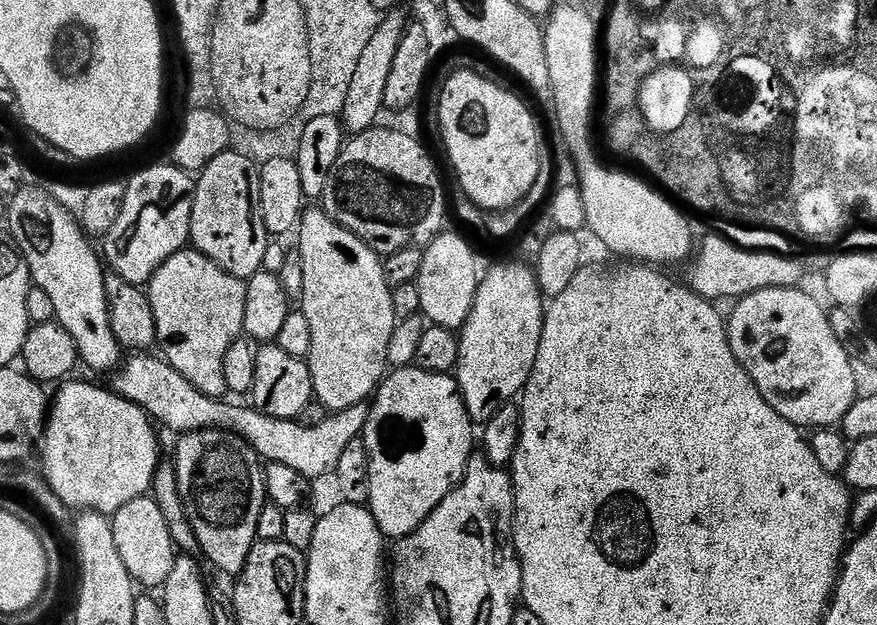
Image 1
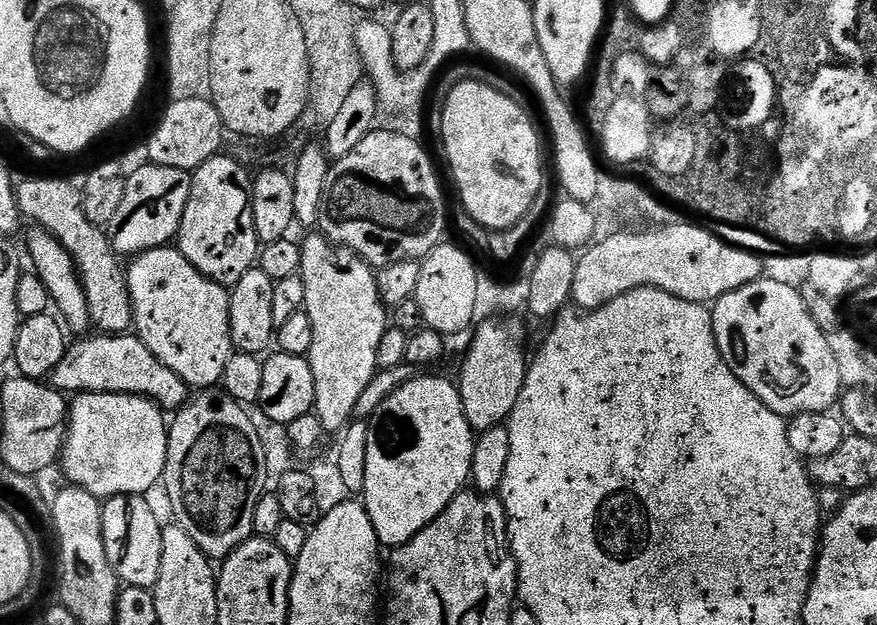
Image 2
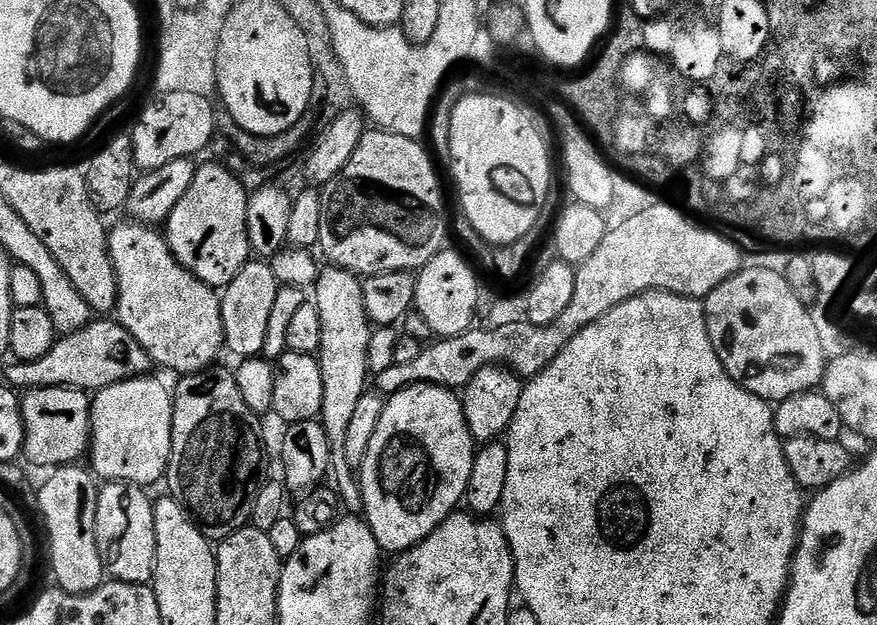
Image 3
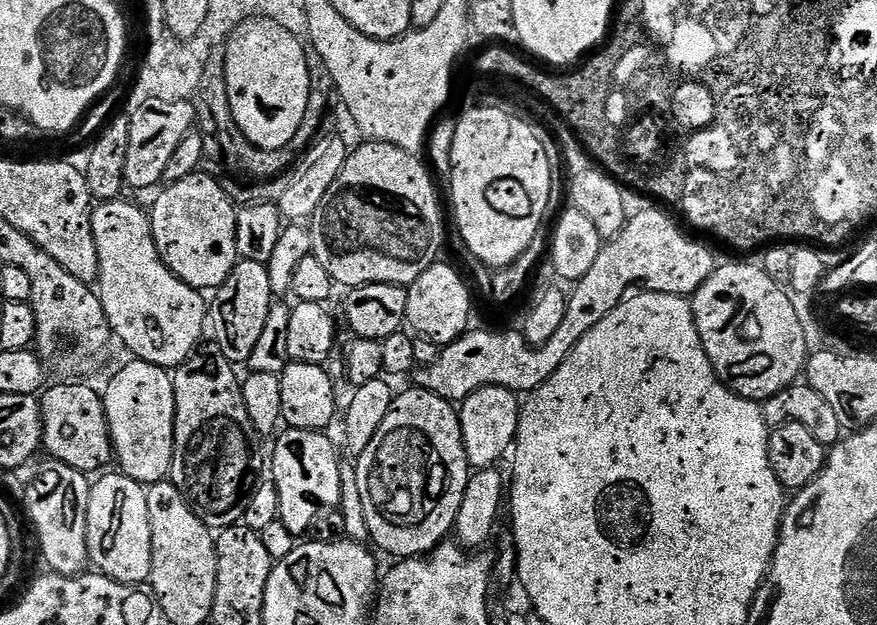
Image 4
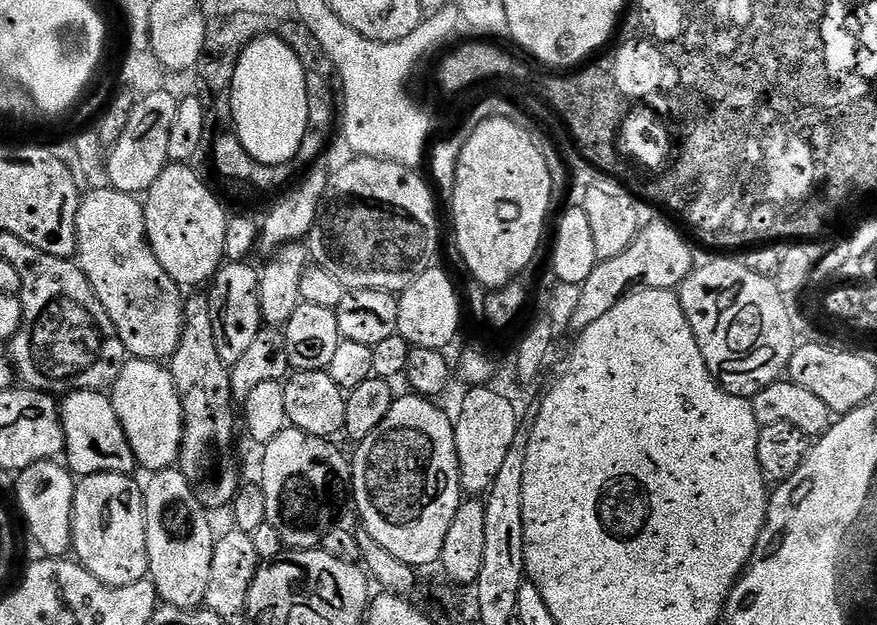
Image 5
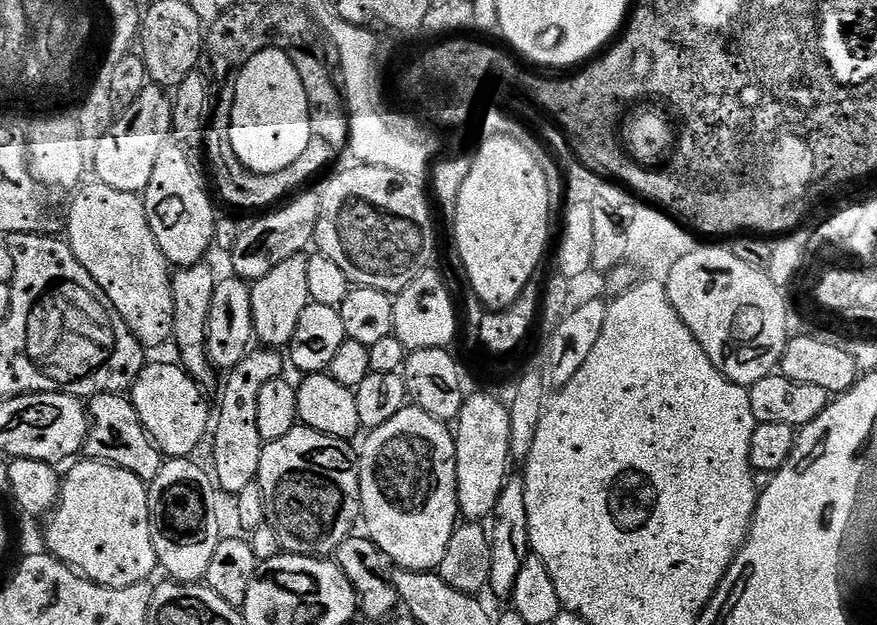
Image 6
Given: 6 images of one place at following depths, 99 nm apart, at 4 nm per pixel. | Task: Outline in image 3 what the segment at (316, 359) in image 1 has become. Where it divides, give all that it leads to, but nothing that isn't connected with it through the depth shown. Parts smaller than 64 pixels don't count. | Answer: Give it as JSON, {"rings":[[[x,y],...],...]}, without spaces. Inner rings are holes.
{"rings":[[[328,266],[316,277],[314,303],[322,318],[322,342],[318,359],[322,370],[322,410],[318,423],[326,430],[330,446],[330,465],[343,469],[346,465],[346,430],[350,417],[370,384],[366,350],[374,328],[362,302],[362,283],[344,268]]]}

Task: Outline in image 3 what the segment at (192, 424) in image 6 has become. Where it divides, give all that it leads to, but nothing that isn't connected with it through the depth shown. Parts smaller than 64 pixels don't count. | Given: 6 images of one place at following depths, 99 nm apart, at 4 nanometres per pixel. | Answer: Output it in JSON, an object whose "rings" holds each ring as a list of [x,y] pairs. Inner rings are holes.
{"rings":[[[145,374],[118,382],[109,388],[100,389],[91,397],[90,468],[101,481],[149,486],[165,479],[172,453],[174,396],[162,381],[152,378]]]}

